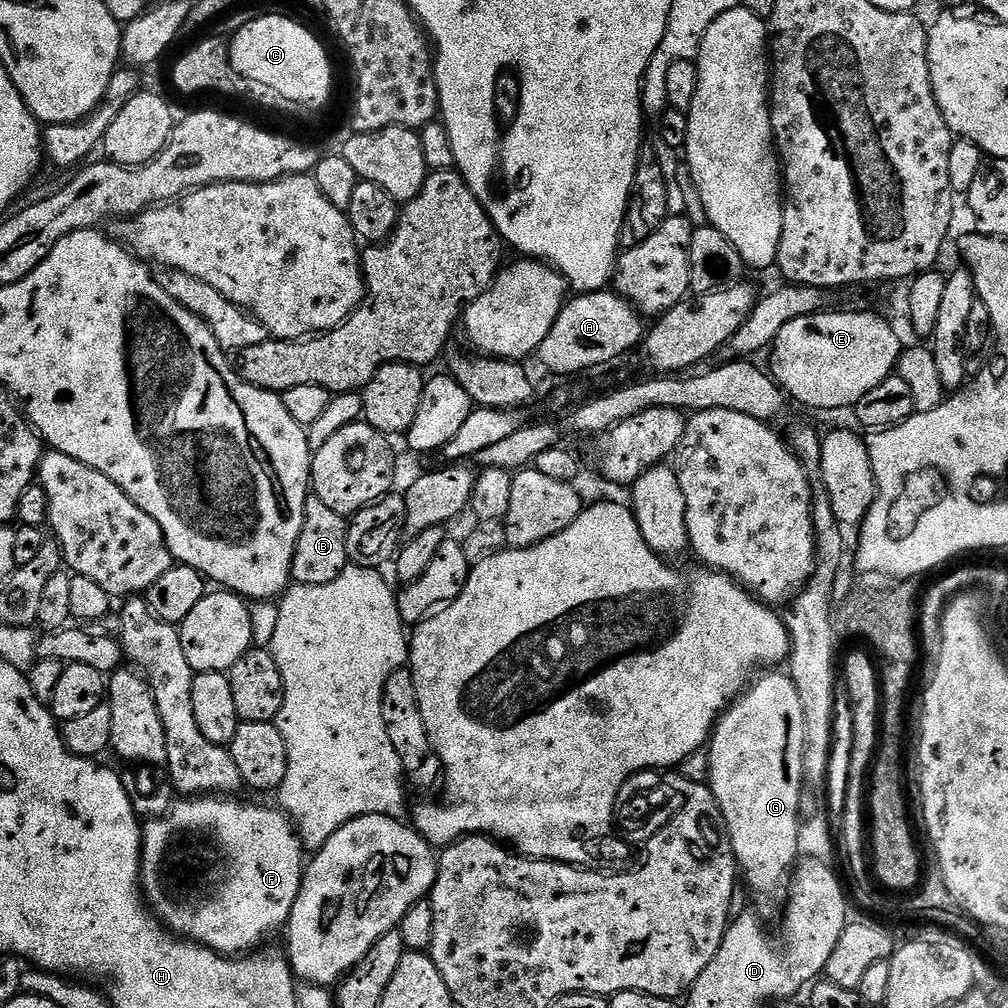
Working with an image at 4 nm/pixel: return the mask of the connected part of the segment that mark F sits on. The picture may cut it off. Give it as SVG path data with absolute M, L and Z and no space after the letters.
M209 794L173 803L163 816L143 825L144 845L140 851L142 895L160 923L177 937L195 940L229 958L259 949L263 940L287 925L306 867L304 843L279 807L263 808L236 799L240 798Z

